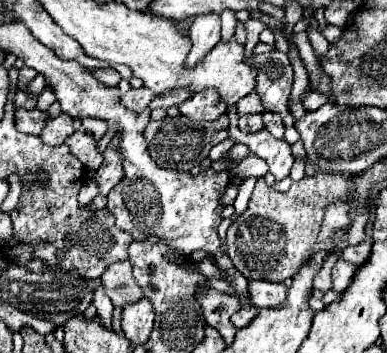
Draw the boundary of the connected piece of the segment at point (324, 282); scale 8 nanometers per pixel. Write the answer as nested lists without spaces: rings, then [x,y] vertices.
[[[334,249],[330,255],[326,255],[326,261],[324,261],[324,265],[322,265],[322,269],[316,273],[316,277],[314,277],[314,287],[316,289],[320,289],[320,291],[328,291],[330,287],[332,287],[332,279],[330,279],[330,271],[332,271],[332,267],[334,267],[334,263],[340,259],[340,251],[338,249]]]

